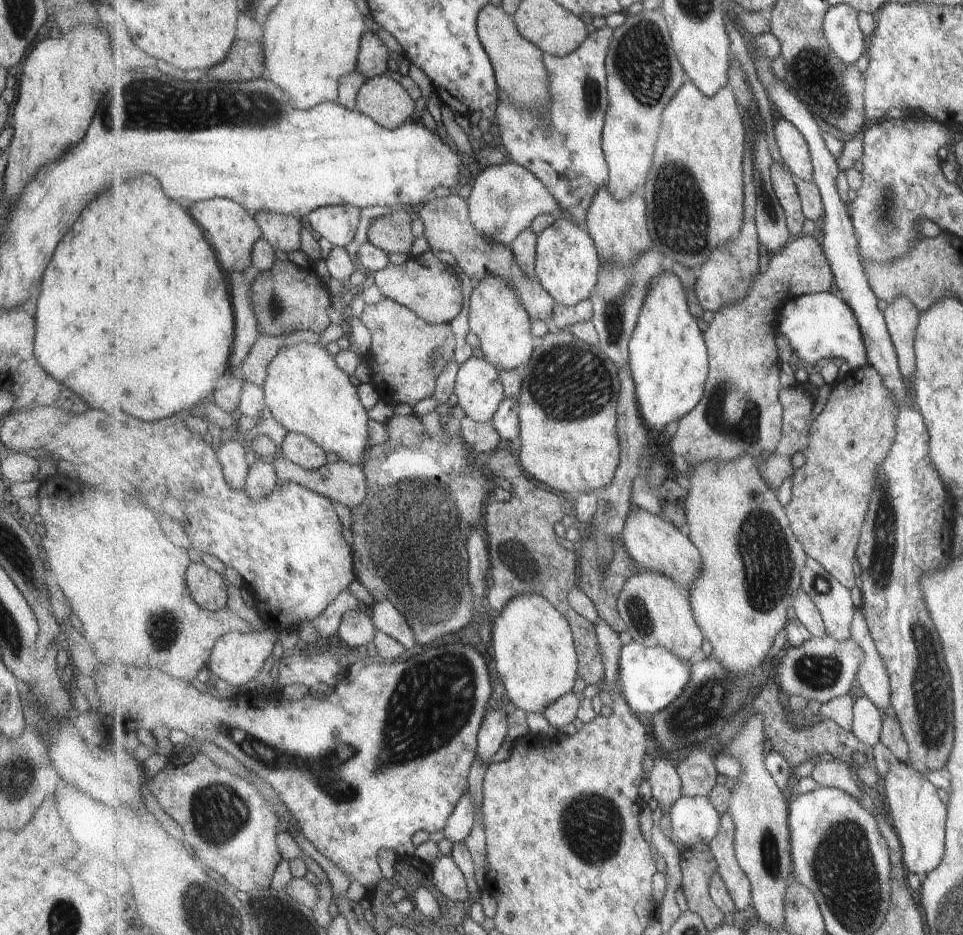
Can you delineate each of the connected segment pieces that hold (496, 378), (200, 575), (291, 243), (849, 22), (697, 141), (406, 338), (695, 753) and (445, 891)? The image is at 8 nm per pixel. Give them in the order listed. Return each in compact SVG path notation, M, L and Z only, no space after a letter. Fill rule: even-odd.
M473 357L460 366L454 395L466 417L478 423L494 419L507 398L499 370L487 359Z
M198 561L188 568L186 578L191 595L202 608L219 611L228 606L228 586L215 570Z
M260 211L254 215L266 239L275 249L287 252L302 251L301 232L306 222L295 216Z
M849 4L830 6L824 30L831 49L847 66L856 64L863 52L869 50L868 38L860 28L858 11Z
M689 79L683 84L682 88L679 88L679 91L675 94L675 100L671 100L671 104L667 106L667 112L663 112L663 132L661 132L661 136L659 136L659 148L657 148L657 154L655 154L655 168L651 170L651 176L649 176L649 180L647 180L647 186L642 189L642 193L647 204L648 228L650 229L652 240L654 241L654 249L665 255L669 262L681 262L683 266L699 271L701 266L711 258L711 254L713 254L721 244L725 244L725 242L733 240L735 236L739 236L739 232L741 232L741 228L743 228L743 218L745 218L743 162L746 159L746 142L747 132L742 108L738 104L738 98L735 96L734 90L729 86L721 88L715 96L706 96L706 94L699 89L699 86L695 84L693 80Z
M386 298L375 305L365 305L360 322L372 335L371 381L383 401L414 407L420 400L436 394L439 376L455 356L455 334L451 324L428 324L409 308ZM437 351L440 355L433 363Z
M695 747L678 763L678 772L682 779L681 794L685 797L703 797L711 794L717 784L717 768L710 754Z
M440 855L433 866L434 885L448 899L465 902L471 898L466 877L451 855Z

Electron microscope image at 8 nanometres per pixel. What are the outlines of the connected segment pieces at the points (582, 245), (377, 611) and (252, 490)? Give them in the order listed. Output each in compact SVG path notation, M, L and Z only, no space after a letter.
M566 219L556 220L553 226L538 236L536 274L543 288L555 298L556 303L567 307L573 307L582 301L591 299L599 285L599 270L602 263L596 248L594 238L585 229L581 229L576 223Z
M389 600L375 602L370 608L370 615L376 630L385 632L388 636L399 640L409 650L417 646L413 628L405 616Z
M257 457L250 466L246 490L254 500L264 500L277 489L278 482L272 459Z

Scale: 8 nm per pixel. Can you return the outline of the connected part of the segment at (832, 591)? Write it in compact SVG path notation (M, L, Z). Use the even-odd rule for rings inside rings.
M808 557L806 568L802 571L802 588L803 592L807 592L815 602L817 608L823 616L827 635L839 642L845 642L845 640L851 639L851 624L853 624L853 618L855 612L858 612L859 608L853 604L853 596L851 596L851 590L846 588L835 579L815 558Z

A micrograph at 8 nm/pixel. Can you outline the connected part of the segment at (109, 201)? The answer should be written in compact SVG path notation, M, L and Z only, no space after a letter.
M137 176L135 180L127 184L115 184L101 194L97 194L95 200L91 200L79 214L77 222L65 232L61 242L54 249L51 259L48 261L41 278L41 290L37 298L37 306L33 315L35 322L33 332L32 352L41 370L51 376L55 382L65 384L69 390L73 390L77 396L81 396L87 406L99 408L105 412L127 412L141 420L161 420L177 412L194 413L200 404L210 399L217 388L217 381L221 376L229 372L229 356L233 352L233 340L236 336L236 317L231 304L232 295L227 288L227 280L223 276L220 261L217 260L213 248L207 244L201 228L197 222L167 194L163 192L163 186L153 176Z

